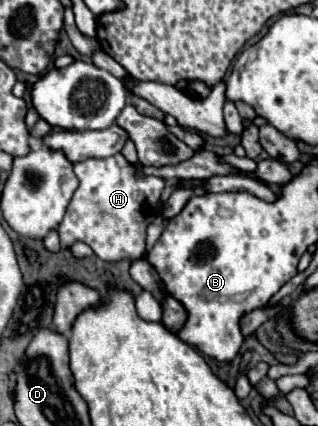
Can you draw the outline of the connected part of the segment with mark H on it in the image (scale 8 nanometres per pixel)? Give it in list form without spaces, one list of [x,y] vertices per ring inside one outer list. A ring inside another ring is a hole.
[[[121,153],[111,157],[89,157],[73,165],[79,187],[67,207],[65,219],[57,233],[61,247],[71,247],[75,241],[87,243],[93,253],[107,263],[123,259],[141,259],[145,255],[145,231],[149,217],[155,217],[155,203],[161,199],[165,179],[155,175],[139,175],[137,167],[129,165]]]

